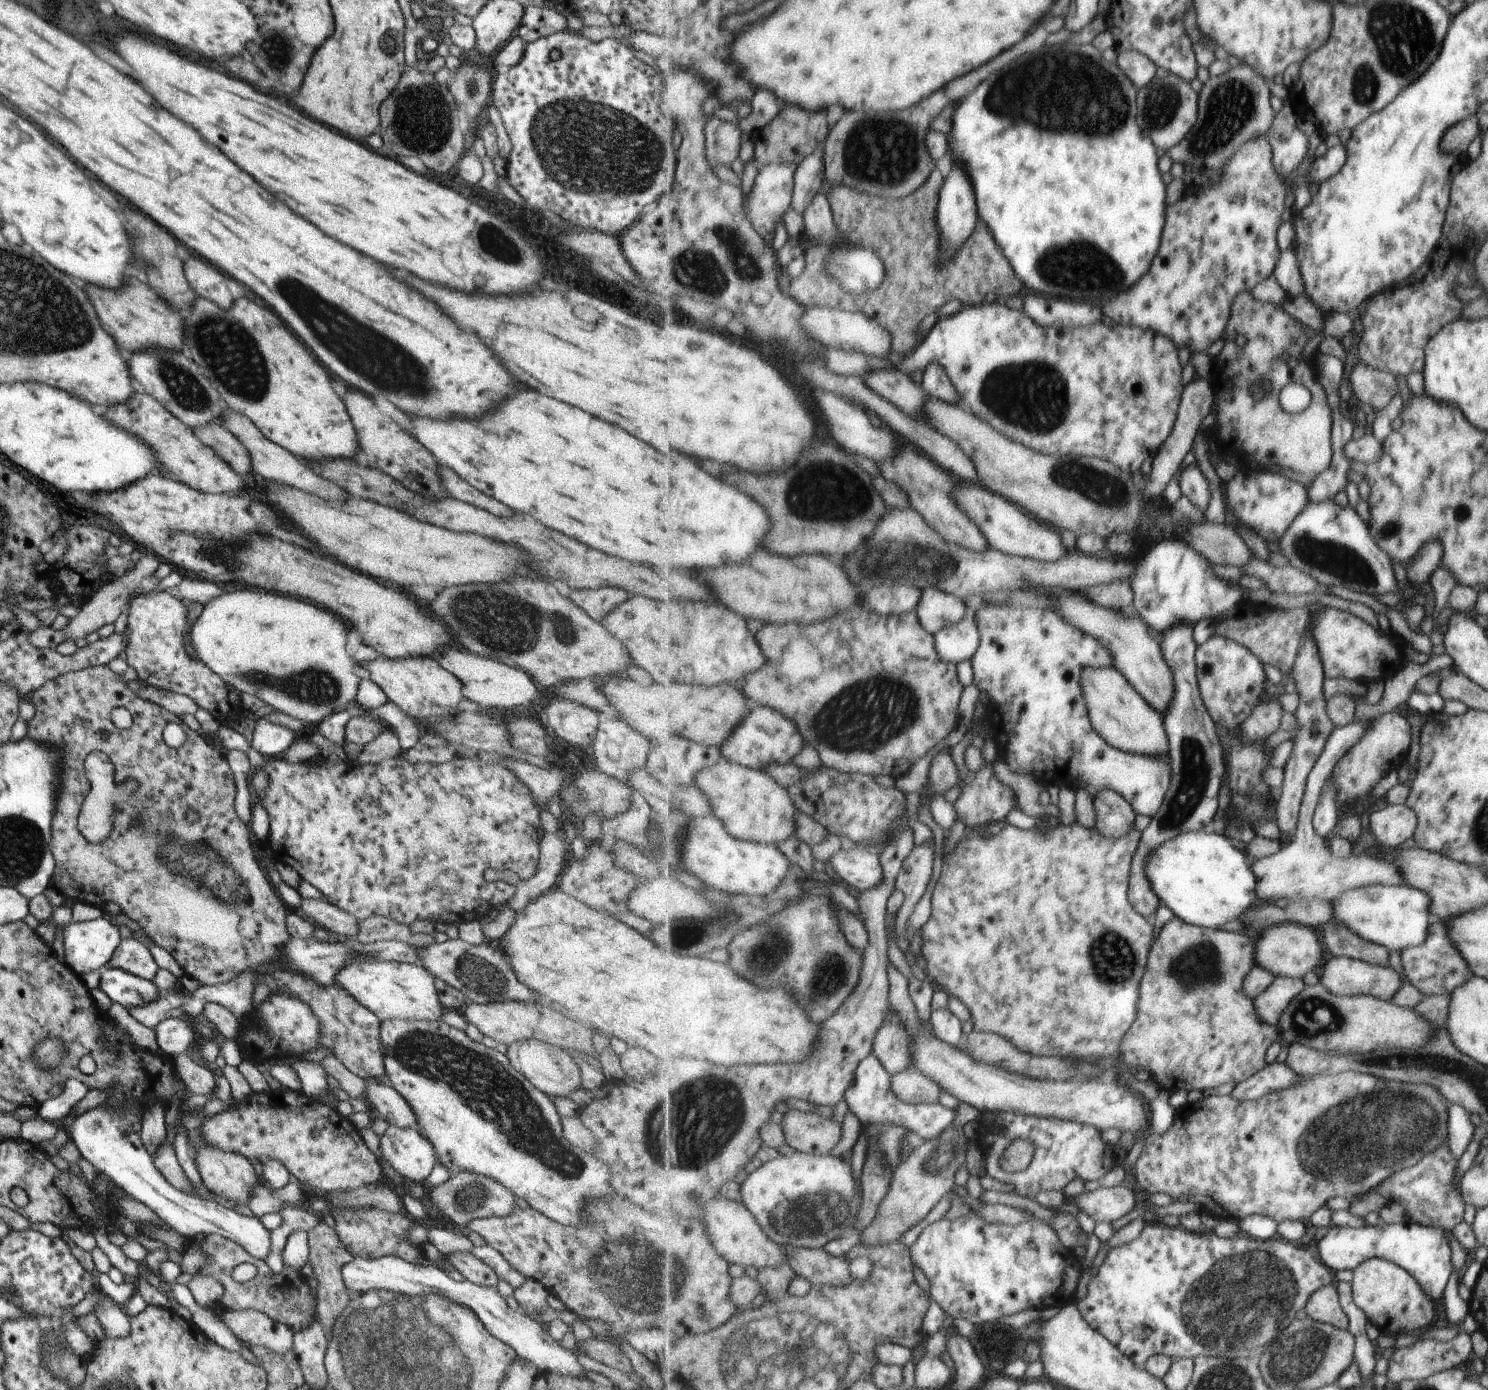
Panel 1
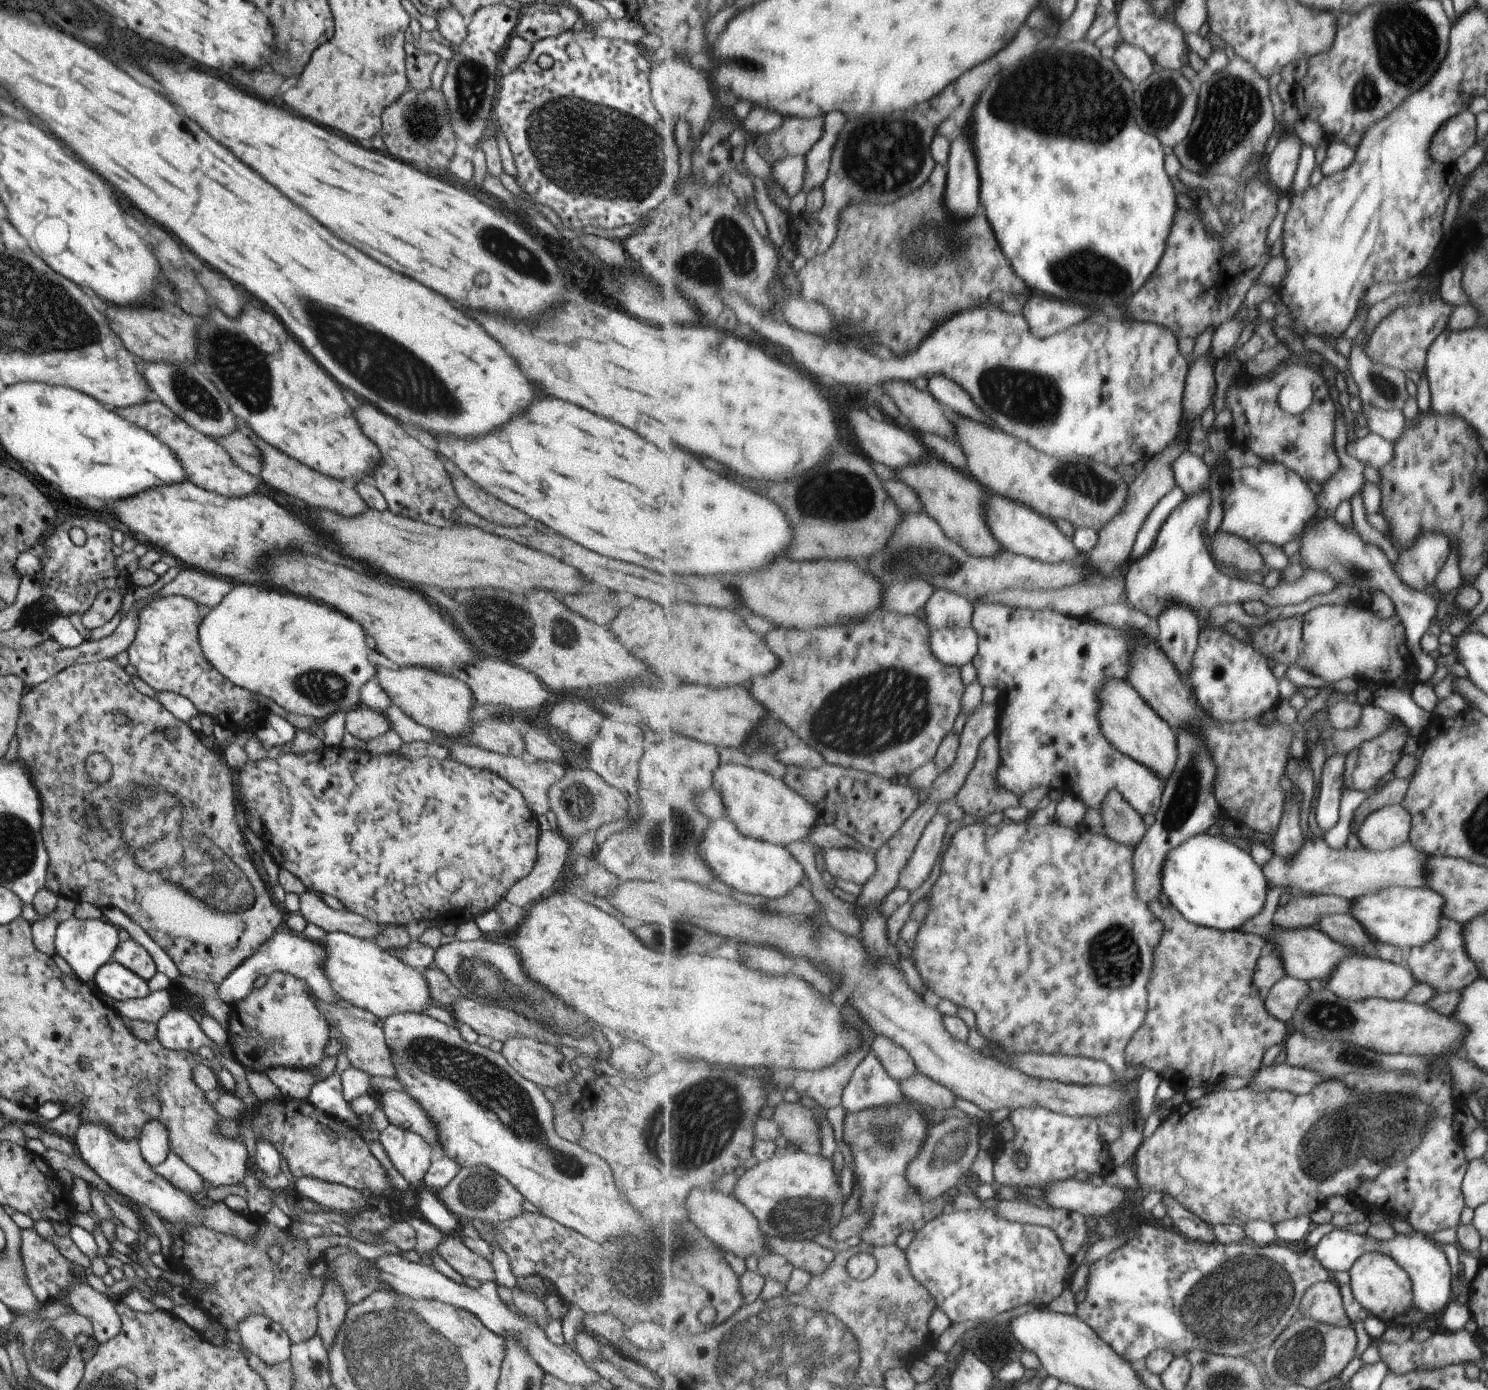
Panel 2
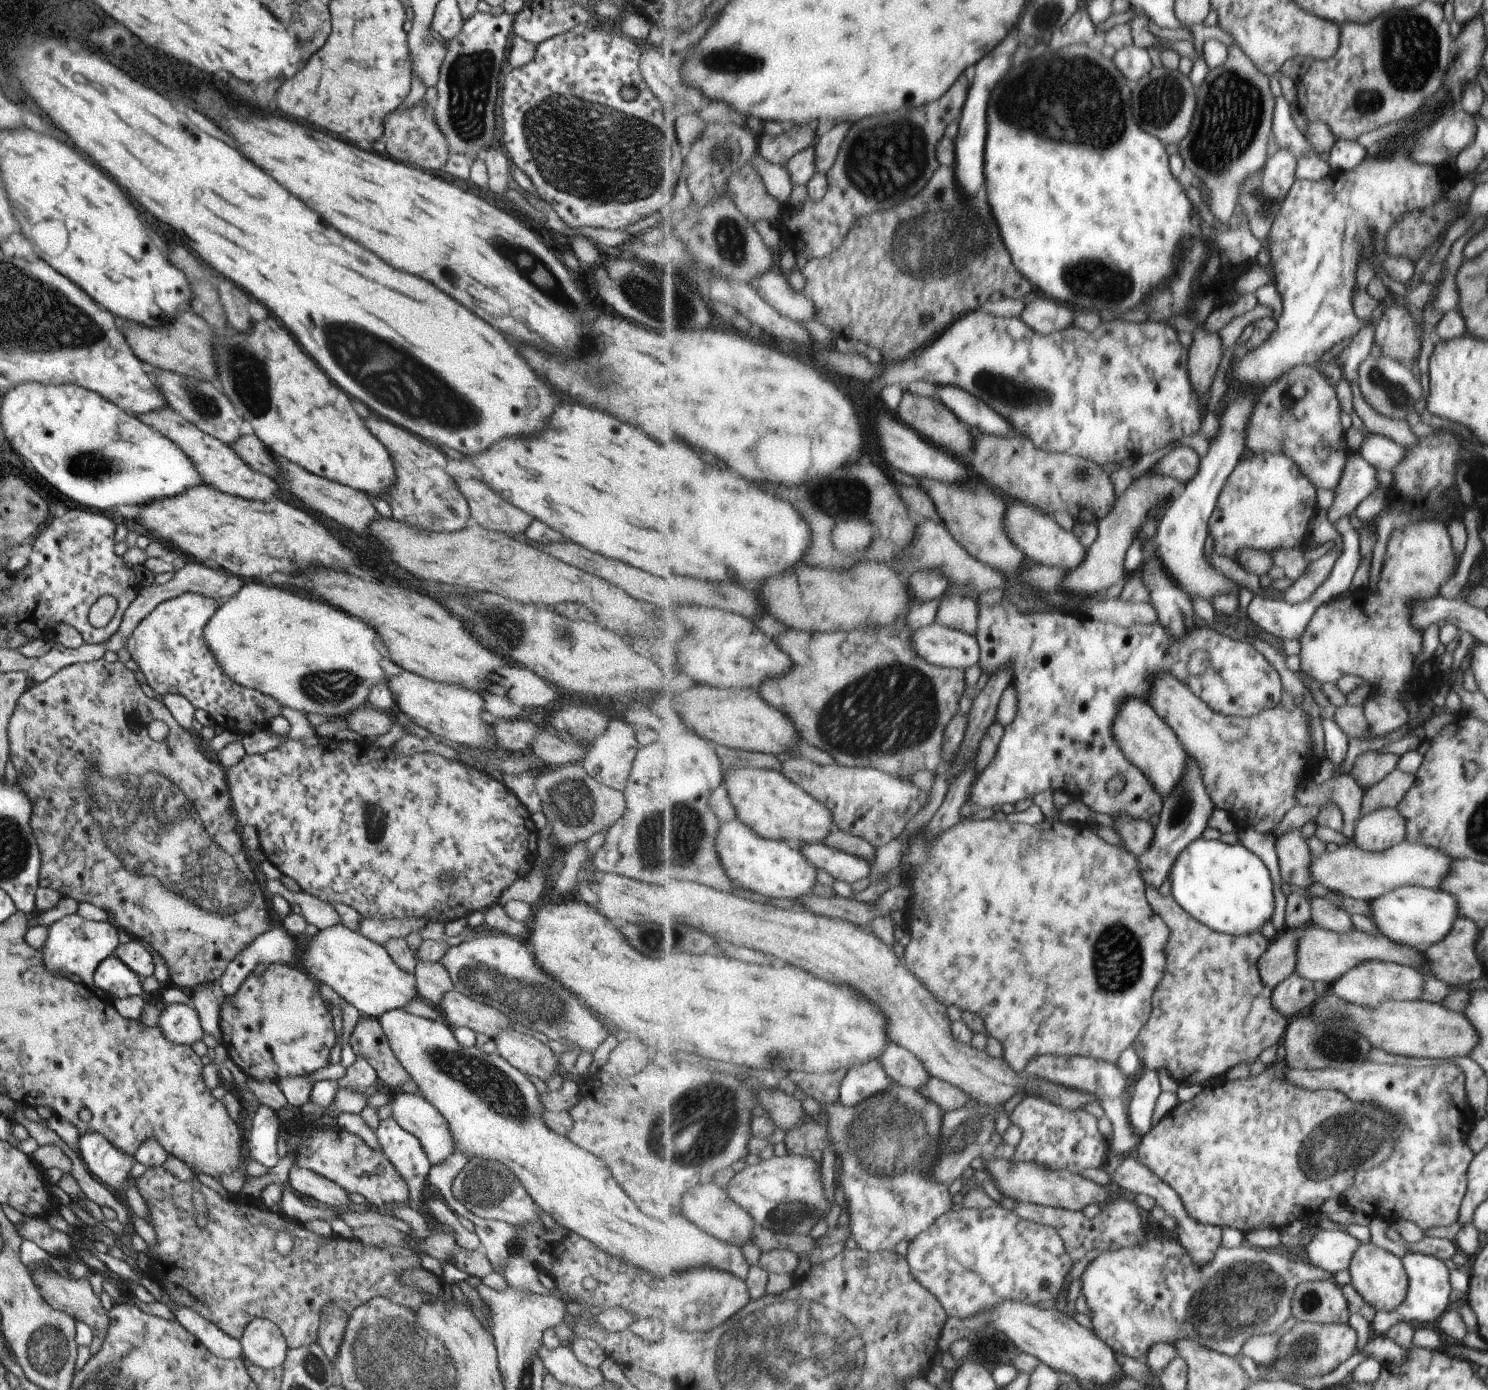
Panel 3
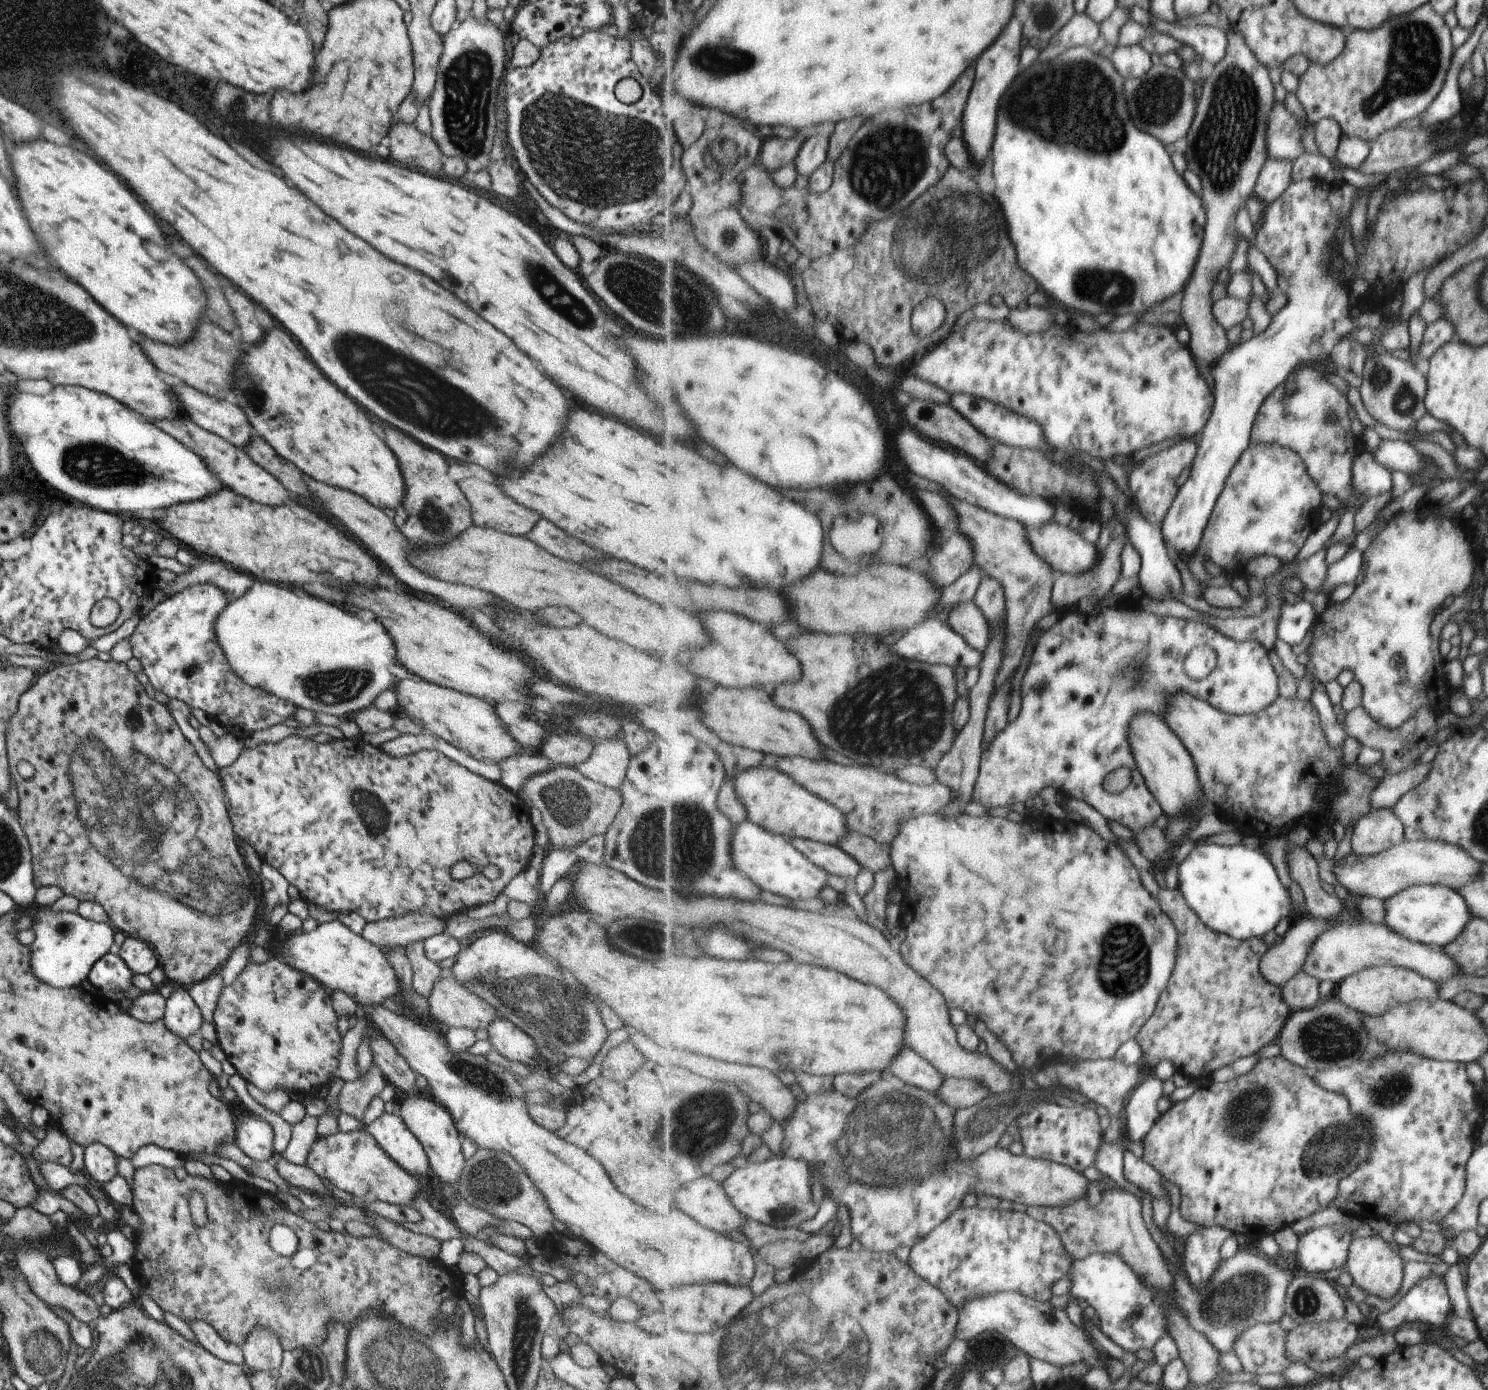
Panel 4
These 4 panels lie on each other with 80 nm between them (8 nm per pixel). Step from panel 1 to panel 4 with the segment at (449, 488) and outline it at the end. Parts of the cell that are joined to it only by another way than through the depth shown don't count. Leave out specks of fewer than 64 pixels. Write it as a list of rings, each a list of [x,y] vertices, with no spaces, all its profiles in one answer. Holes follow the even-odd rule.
[[[465,478],[458,484],[464,497],[470,504],[473,525],[492,528],[493,530],[502,530],[502,532],[525,537],[532,530],[534,524],[538,522],[538,518],[540,518],[536,512],[524,508],[516,500],[512,500],[508,494],[504,494],[497,484],[489,484],[476,478]]]

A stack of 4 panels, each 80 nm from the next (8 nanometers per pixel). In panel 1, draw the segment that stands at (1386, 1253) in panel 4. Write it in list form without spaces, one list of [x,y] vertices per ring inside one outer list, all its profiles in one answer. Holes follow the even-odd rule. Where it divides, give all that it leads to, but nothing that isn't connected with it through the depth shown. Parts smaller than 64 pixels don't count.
[[[1372,1257],[1353,1270],[1351,1281],[1353,1301],[1369,1318],[1370,1324],[1389,1332],[1391,1337],[1406,1335],[1428,1326],[1433,1320],[1440,1320],[1440,1304],[1434,1304],[1425,1295],[1419,1281],[1406,1269],[1382,1258]]]

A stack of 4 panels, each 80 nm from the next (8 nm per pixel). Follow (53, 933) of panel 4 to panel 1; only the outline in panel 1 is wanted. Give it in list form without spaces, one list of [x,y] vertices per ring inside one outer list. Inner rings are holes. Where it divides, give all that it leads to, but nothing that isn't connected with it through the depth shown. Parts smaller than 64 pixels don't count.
[[[106,914],[91,921],[66,925],[64,962],[79,976],[82,972],[103,969],[123,939],[119,927]]]

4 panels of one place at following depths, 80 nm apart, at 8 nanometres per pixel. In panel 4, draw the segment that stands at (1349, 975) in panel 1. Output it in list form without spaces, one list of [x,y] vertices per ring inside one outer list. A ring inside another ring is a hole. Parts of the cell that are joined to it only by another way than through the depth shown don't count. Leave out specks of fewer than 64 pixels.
[[[1372,966],[1344,979],[1337,985],[1336,995],[1347,1008],[1352,1008],[1363,1015],[1379,1016],[1388,1012],[1388,1008],[1398,1006],[1398,1004],[1438,999],[1438,992],[1440,992],[1440,984],[1420,976],[1414,970],[1396,966]]]

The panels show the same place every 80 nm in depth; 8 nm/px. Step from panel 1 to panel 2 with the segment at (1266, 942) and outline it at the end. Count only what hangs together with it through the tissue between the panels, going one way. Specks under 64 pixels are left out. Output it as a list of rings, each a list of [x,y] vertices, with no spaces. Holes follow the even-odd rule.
[[[1319,926],[1278,931],[1270,948],[1274,950],[1274,946],[1276,951],[1281,950],[1281,957],[1288,975],[1305,981],[1317,978],[1323,983],[1351,954],[1349,949],[1329,937],[1328,933]]]

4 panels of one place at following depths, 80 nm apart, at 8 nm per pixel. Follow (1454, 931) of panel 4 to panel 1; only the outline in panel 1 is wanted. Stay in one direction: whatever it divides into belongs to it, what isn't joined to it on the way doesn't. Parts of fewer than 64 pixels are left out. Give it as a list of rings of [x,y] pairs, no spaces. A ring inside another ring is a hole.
[[[1368,885],[1331,899],[1331,920],[1342,923],[1351,933],[1390,952],[1415,947],[1424,942],[1433,924],[1432,900],[1416,887],[1402,885]]]

